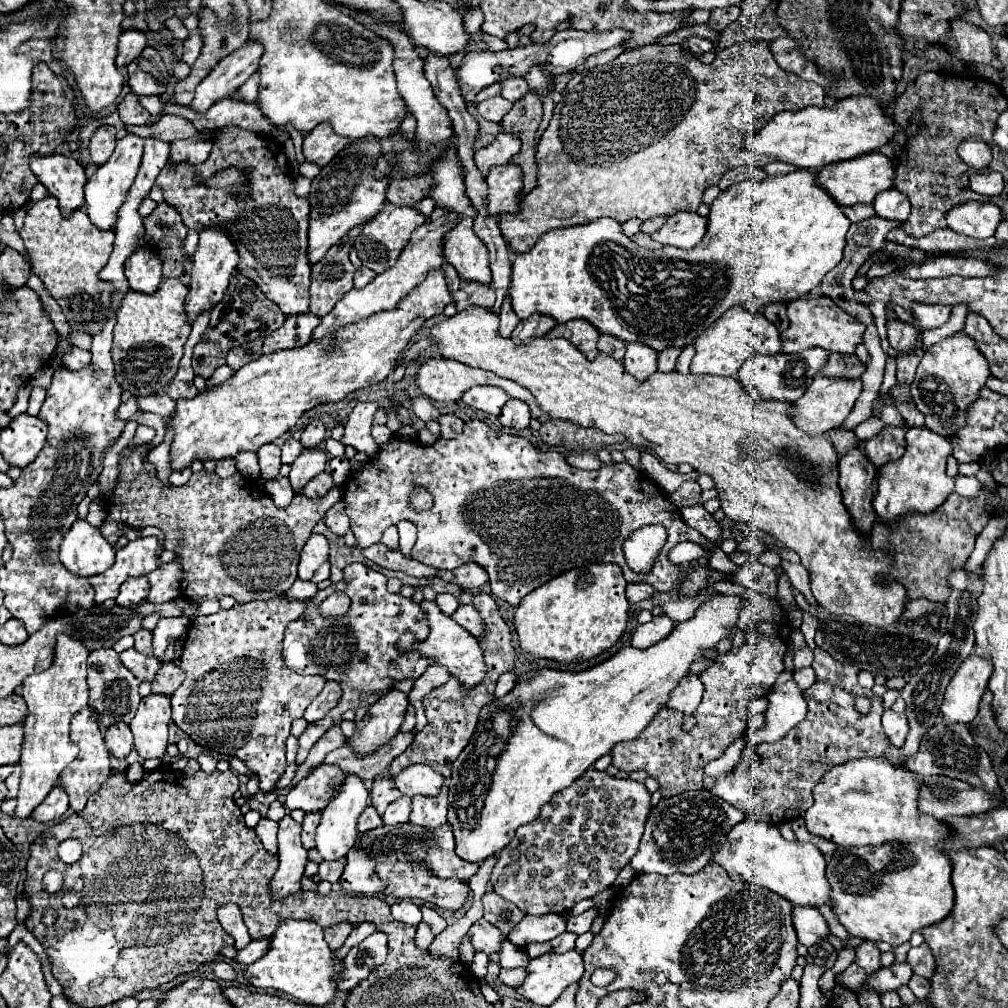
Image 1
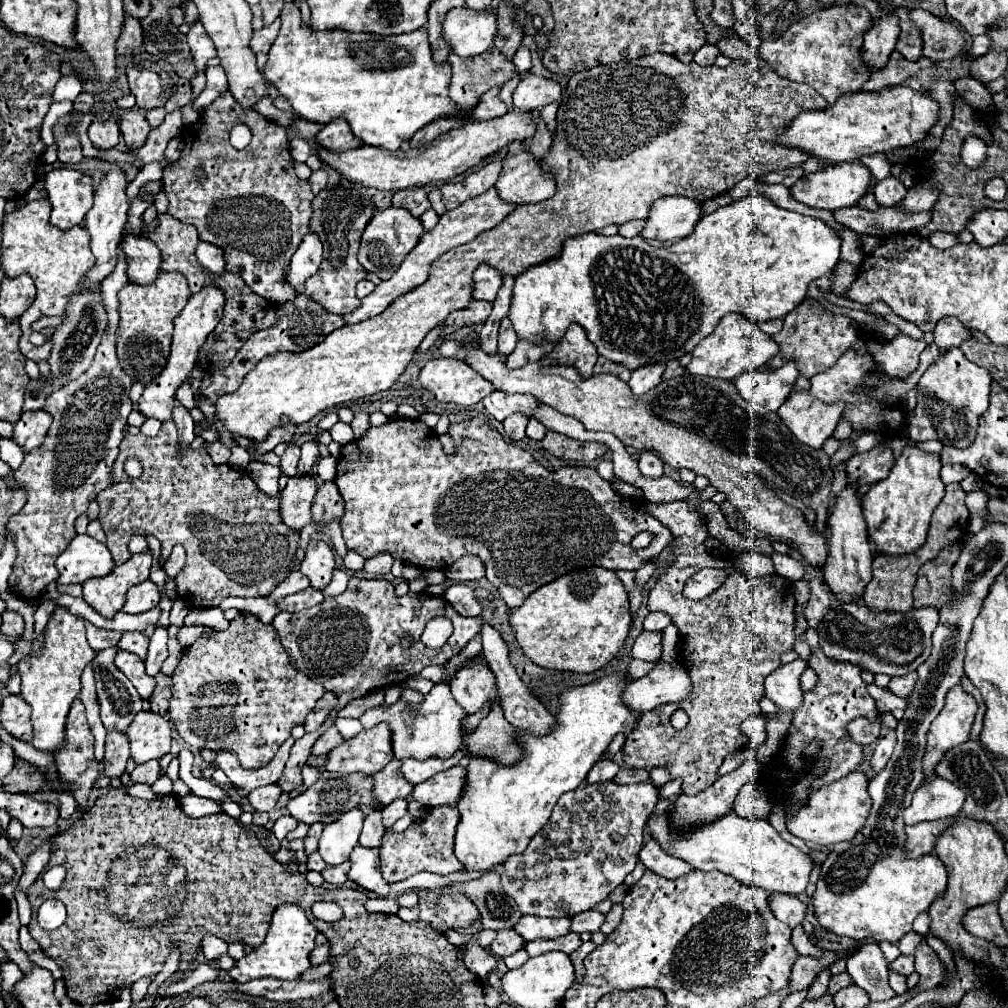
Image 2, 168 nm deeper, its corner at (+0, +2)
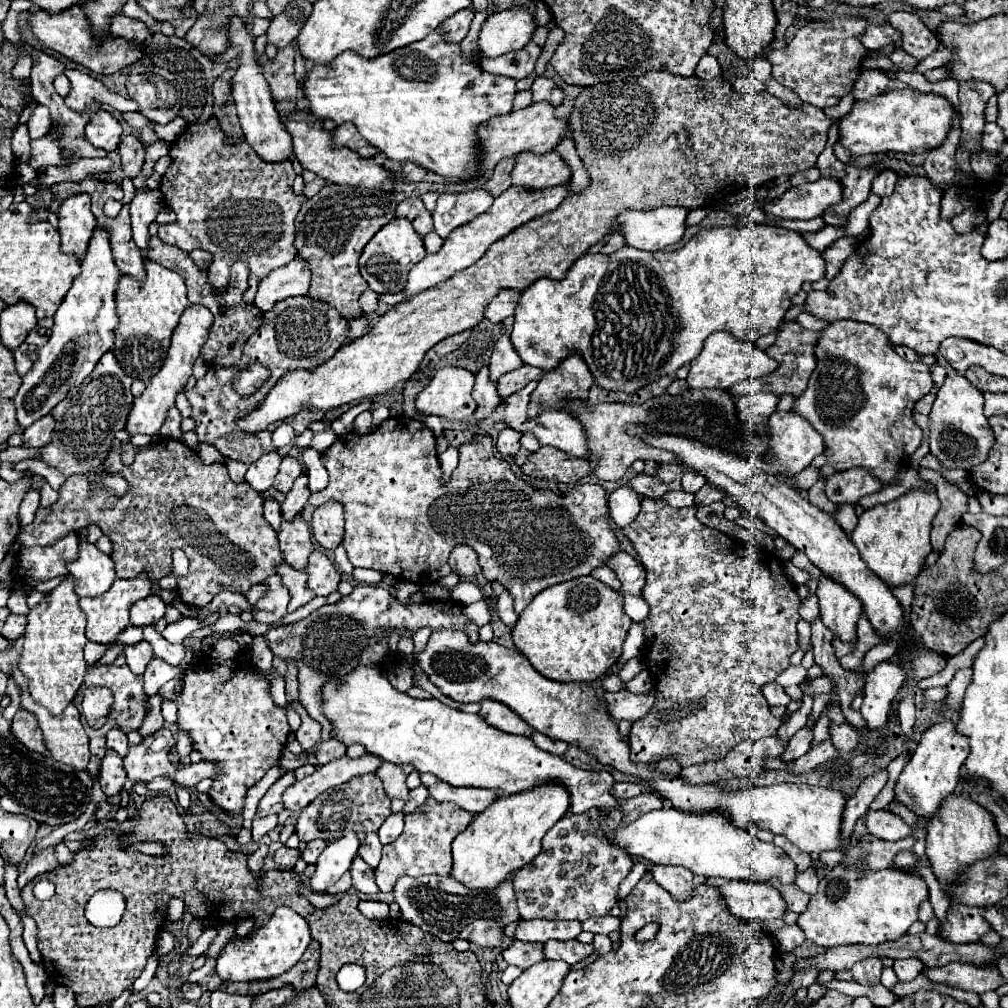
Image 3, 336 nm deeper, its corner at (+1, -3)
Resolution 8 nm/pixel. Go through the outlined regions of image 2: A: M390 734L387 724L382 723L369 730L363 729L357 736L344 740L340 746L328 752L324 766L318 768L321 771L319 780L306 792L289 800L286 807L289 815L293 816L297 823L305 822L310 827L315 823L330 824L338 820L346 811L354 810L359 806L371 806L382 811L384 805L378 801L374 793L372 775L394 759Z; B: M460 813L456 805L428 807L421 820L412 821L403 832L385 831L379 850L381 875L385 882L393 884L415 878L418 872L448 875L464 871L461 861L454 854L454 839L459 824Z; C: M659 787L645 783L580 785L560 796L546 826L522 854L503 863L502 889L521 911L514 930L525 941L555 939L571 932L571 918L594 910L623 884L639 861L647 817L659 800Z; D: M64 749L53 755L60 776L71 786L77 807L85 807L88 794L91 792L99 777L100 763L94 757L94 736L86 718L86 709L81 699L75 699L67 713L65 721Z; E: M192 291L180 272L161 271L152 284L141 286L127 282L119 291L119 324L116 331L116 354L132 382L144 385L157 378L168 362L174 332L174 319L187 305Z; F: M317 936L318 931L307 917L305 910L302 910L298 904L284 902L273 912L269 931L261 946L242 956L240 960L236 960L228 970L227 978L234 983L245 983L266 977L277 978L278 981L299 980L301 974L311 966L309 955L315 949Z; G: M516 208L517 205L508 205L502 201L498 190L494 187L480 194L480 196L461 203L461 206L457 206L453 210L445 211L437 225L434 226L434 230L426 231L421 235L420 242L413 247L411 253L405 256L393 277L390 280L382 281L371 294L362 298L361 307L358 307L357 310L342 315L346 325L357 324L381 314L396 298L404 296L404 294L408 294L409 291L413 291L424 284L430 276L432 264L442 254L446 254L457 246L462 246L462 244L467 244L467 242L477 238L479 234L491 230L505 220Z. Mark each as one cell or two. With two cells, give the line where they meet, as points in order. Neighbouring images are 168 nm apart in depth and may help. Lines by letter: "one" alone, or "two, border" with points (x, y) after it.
A: two, border (321, 773), (327, 770), (361, 772), (371, 775)
B: one
C: two, border (521, 915), (568, 916), (570, 918)
D: one
E: one
F: one
G: one

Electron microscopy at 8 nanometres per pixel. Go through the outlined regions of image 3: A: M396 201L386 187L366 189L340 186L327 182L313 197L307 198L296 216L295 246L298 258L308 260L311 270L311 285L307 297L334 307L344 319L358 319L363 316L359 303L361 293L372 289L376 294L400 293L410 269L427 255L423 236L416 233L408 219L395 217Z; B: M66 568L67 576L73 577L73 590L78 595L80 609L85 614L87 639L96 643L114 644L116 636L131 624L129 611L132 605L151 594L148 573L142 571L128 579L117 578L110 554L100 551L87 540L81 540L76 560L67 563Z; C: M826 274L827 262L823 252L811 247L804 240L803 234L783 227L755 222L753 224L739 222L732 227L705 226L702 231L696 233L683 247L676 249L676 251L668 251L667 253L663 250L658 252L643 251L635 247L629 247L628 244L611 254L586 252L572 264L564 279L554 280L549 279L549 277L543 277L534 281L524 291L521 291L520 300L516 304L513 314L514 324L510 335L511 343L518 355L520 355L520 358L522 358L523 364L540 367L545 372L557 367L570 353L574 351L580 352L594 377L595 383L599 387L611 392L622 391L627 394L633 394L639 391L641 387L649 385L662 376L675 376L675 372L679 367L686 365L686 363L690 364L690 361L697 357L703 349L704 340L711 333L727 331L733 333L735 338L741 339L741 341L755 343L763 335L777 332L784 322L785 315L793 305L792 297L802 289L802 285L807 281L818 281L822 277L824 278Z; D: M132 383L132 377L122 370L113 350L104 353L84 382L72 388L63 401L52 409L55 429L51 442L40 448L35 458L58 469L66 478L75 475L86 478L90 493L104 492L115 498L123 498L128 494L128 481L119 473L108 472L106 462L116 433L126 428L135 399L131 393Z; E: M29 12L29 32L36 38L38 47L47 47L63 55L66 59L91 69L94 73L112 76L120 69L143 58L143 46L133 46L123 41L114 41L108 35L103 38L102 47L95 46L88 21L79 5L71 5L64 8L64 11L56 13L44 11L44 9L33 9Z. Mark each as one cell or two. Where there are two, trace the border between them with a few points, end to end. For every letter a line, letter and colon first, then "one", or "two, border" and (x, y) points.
A: two, border (395, 218), (384, 224), (367, 241), (361, 251), (358, 266), (361, 276), (369, 288)
B: two, border (116, 577), (103, 592), (95, 596), (81, 596), (79, 598)
C: one
D: one
E: one

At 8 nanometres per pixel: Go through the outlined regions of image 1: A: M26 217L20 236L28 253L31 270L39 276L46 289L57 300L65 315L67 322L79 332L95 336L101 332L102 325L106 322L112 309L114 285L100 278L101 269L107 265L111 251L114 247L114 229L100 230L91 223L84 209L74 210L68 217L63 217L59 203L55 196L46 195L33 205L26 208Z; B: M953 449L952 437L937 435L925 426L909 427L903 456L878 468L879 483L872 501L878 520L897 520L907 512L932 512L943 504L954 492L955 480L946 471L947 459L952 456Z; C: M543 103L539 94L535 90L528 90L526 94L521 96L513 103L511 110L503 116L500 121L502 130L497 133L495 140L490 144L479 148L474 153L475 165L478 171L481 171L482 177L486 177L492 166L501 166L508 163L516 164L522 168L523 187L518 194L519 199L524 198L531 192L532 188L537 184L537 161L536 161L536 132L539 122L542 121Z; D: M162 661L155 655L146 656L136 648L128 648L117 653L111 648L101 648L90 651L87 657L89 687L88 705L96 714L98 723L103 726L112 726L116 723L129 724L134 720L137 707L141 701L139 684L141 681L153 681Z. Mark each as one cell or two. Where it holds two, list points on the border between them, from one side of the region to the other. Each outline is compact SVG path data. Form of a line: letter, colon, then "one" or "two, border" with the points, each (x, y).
A: one
B: one
C: two, border (502, 129), (513, 131), (520, 140), (520, 147), (509, 160), (510, 162)
D: two, border (119, 653), (120, 661), (140, 681)

